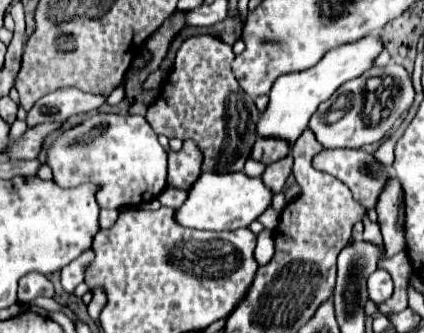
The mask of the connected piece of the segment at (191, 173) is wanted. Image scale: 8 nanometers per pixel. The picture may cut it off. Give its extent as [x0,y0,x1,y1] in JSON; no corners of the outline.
[168,140,204,190]

